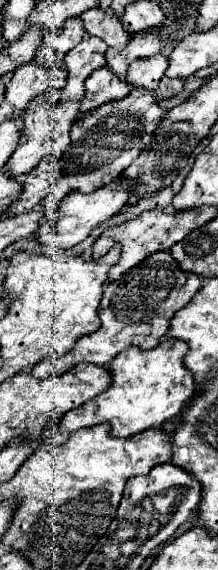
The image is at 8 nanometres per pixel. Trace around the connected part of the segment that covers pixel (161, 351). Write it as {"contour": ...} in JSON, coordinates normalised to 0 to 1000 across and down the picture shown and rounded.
{"contour":[[[752,598],[697,616],[651,616],[633,609],[569,612],[495,640],[495,682],[404,707],[312,721],[294,732],[234,735],[229,742],[257,744],[275,760],[330,760],[376,749],[495,742],[514,767],[596,767],[688,749],[734,749],[743,742],[798,735],[890,693],[881,654],[844,644],[853,616],[862,605],[844,598]]]}

